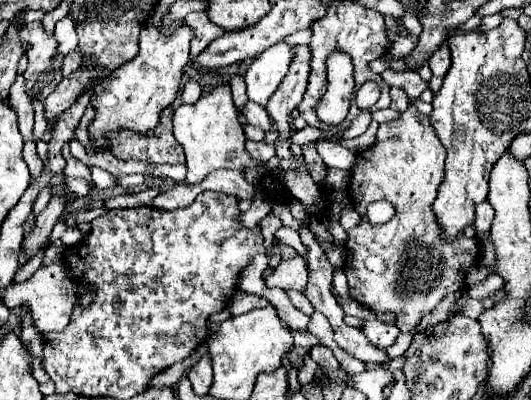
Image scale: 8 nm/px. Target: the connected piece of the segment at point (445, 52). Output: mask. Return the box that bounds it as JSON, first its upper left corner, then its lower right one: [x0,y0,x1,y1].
[429,44,451,78]

